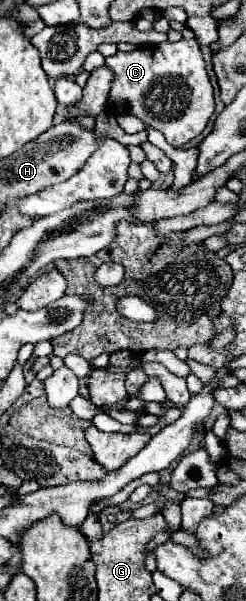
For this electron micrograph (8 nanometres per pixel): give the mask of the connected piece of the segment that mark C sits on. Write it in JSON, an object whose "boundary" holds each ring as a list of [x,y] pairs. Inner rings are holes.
{"boundary":[[[180,39],[176,43],[164,41],[160,45],[138,47],[136,51],[118,51],[112,57],[106,57],[106,67],[112,69],[114,79],[108,95],[108,105],[126,105],[126,109],[138,117],[146,127],[164,133],[166,141],[174,147],[184,147],[192,139],[196,139],[204,127],[208,125],[214,113],[214,93],[206,73],[206,63],[200,53],[200,45],[196,39]]]}

